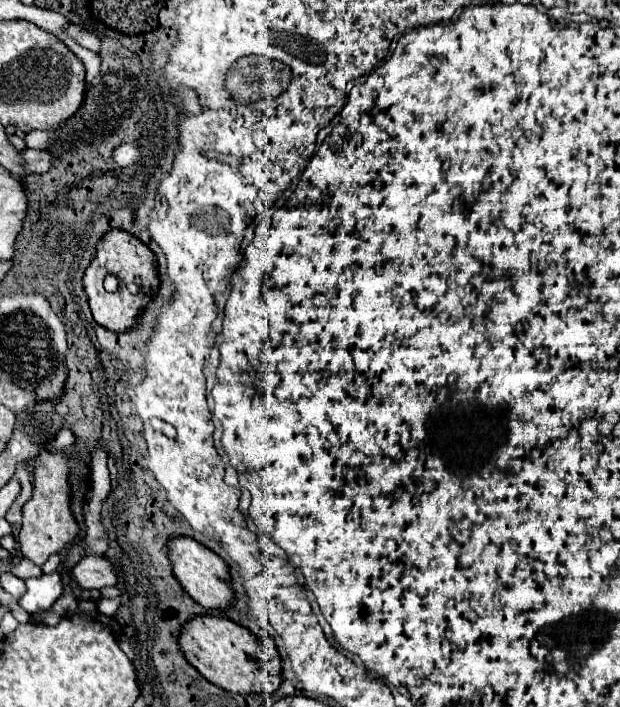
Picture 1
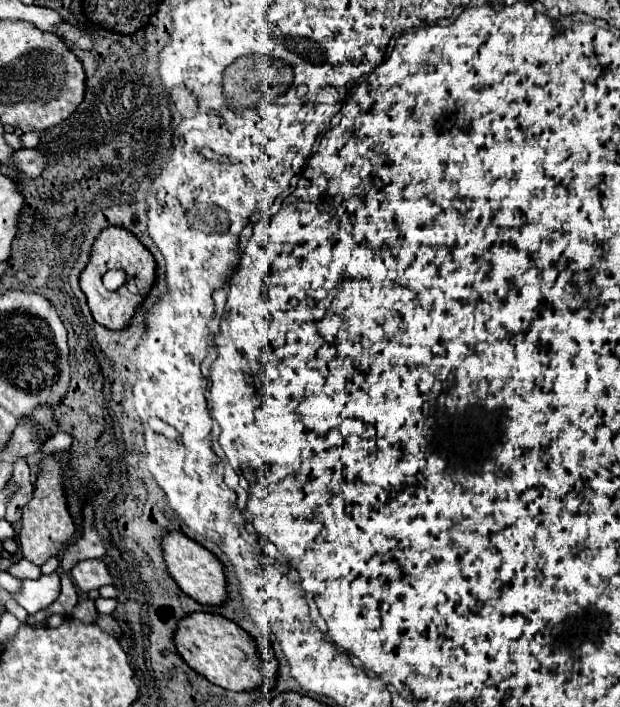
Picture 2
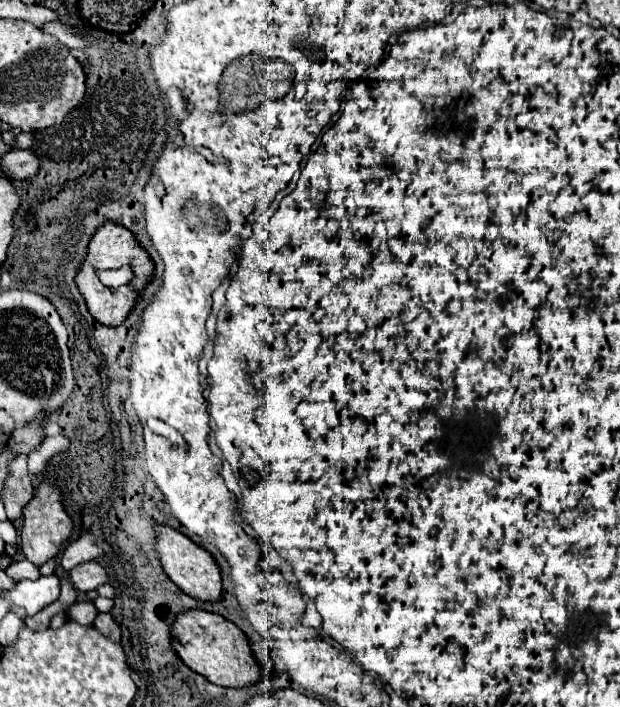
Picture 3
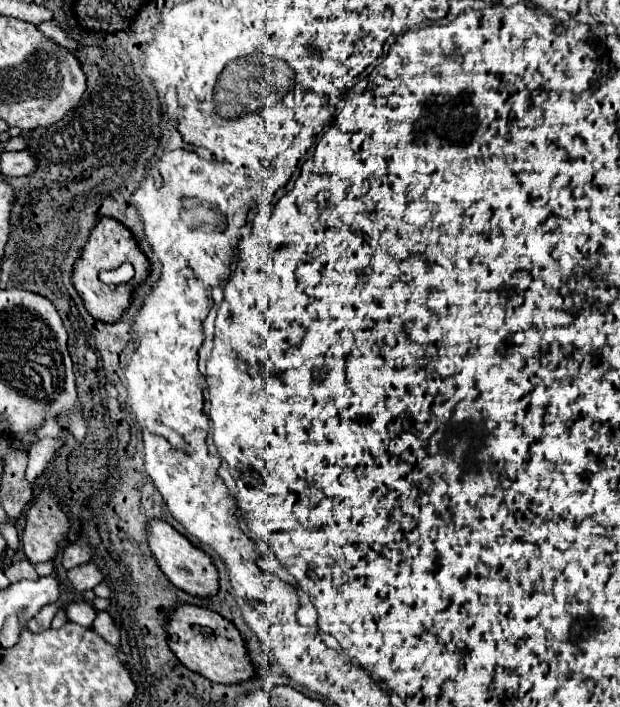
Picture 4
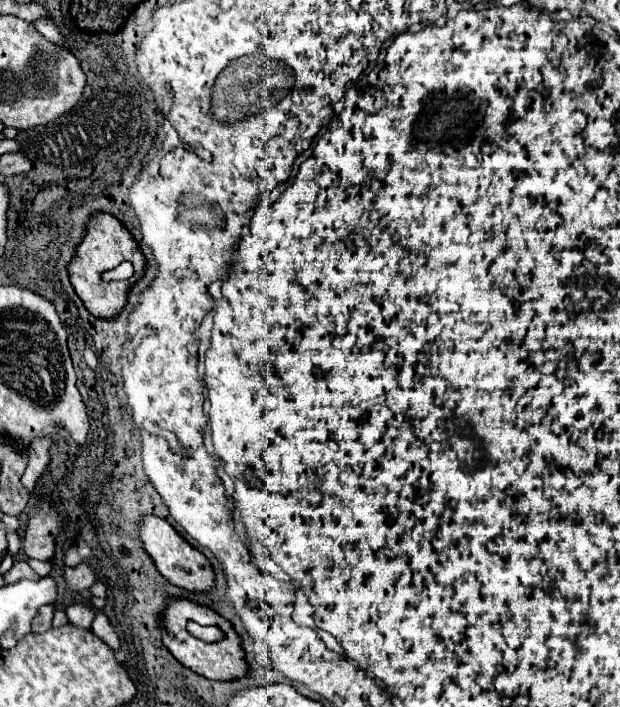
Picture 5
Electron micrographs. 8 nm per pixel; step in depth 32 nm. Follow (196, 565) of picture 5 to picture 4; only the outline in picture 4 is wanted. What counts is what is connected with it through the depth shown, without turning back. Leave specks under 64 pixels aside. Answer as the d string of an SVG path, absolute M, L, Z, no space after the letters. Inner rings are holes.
M148 520L146 522L146 542L150 552L154 554L162 574L176 586L182 588L184 592L192 596L212 596L218 592L218 572L202 550L192 546L180 532L176 532L168 522L164 520Z

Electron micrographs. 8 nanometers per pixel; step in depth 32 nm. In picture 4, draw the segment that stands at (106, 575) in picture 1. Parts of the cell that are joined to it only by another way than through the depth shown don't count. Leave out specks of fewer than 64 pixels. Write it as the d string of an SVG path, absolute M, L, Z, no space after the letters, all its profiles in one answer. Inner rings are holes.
M80 564L76 568L66 570L66 580L76 592L92 590L96 584L102 582L102 572L94 564Z

